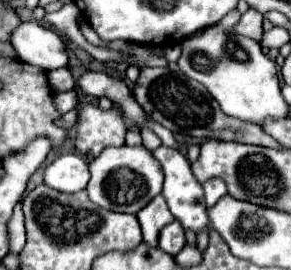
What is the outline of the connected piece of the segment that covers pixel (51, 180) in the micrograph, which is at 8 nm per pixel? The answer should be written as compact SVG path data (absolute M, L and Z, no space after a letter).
M76 153L60 155L44 171L44 183L62 193L76 193L84 189L88 185L88 179L88 163Z

